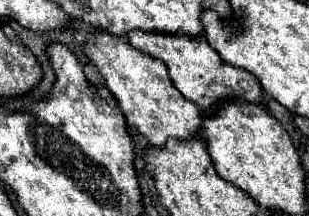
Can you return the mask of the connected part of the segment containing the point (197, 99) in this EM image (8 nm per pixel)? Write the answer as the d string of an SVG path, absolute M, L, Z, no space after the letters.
M129 32L129 44L151 58L159 58L171 76L171 82L185 94L191 102L195 102L203 112L211 112L215 104L225 100L237 102L251 102L263 104L263 88L259 80L241 68L227 64L207 42L205 38L189 38L189 36L173 36L173 34L159 34L159 32Z

